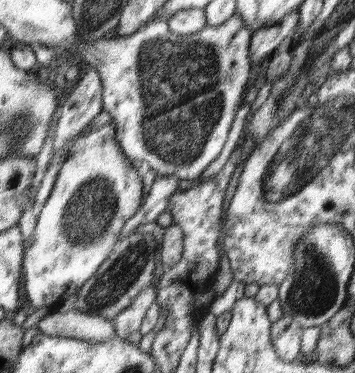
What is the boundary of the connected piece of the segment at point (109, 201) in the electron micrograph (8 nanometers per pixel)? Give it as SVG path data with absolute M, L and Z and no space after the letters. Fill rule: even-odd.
M110 122L75 141L69 159L63 162L49 198L40 210L35 230L33 230L33 238L25 246L22 260L25 298L35 308L51 306L52 311L57 311L71 294L78 292L109 258L114 246L118 243L123 225L142 205L141 202L144 200L141 193L142 178L137 173L133 162L119 150L115 134L116 130Z

